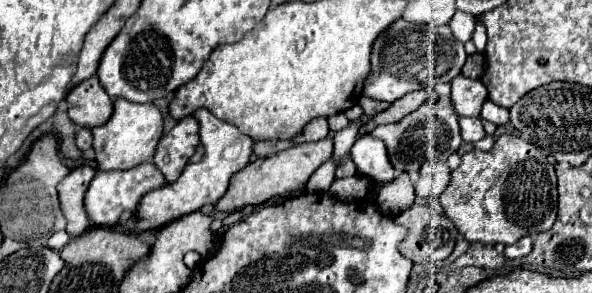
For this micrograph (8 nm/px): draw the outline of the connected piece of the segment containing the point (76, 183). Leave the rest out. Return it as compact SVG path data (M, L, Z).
M78 166L58 184L62 212L68 220L66 232L72 238L78 238L78 236L82 236L84 232L88 232L92 228L90 218L84 210L84 194L86 194L88 184L90 184L92 178L94 178L94 168Z

